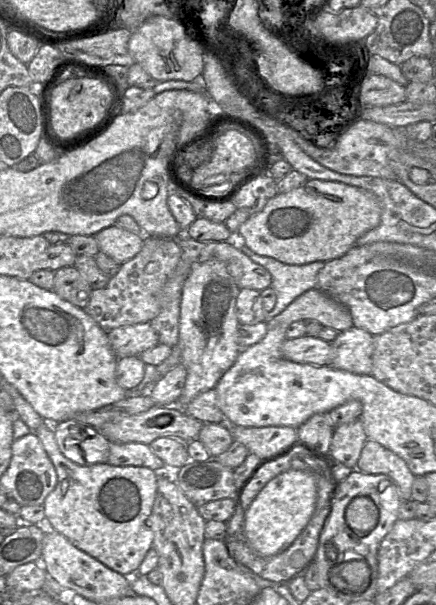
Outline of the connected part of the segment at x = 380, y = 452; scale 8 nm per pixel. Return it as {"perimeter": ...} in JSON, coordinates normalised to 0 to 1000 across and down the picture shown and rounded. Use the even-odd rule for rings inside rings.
{"perimeter":[[[862,729],[837,731],[814,775],[844,783],[888,785],[911,802],[922,826],[943,825],[952,785],[920,755]]]}

